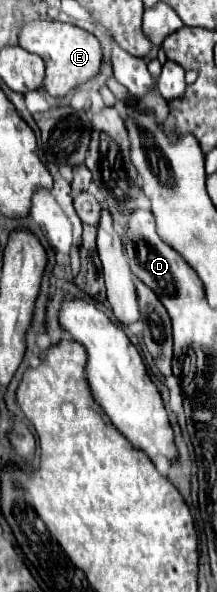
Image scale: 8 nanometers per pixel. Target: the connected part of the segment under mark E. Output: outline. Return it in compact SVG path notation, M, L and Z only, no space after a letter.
M60 21L24 23L24 27L20 27L18 31L18 45L44 59L46 63L44 91L50 97L64 97L70 89L90 81L100 71L102 49L98 39L72 23L60 23Z

